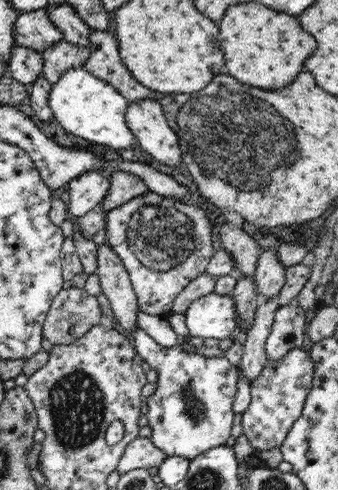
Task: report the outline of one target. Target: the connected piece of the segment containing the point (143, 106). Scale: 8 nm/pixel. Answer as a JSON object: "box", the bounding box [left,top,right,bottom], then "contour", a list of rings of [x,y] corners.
{"box":[124,99,182,167],"contour":[[[139,99],[129,102],[124,120],[146,155],[165,167],[182,163],[177,136],[167,125],[159,100]]]}

